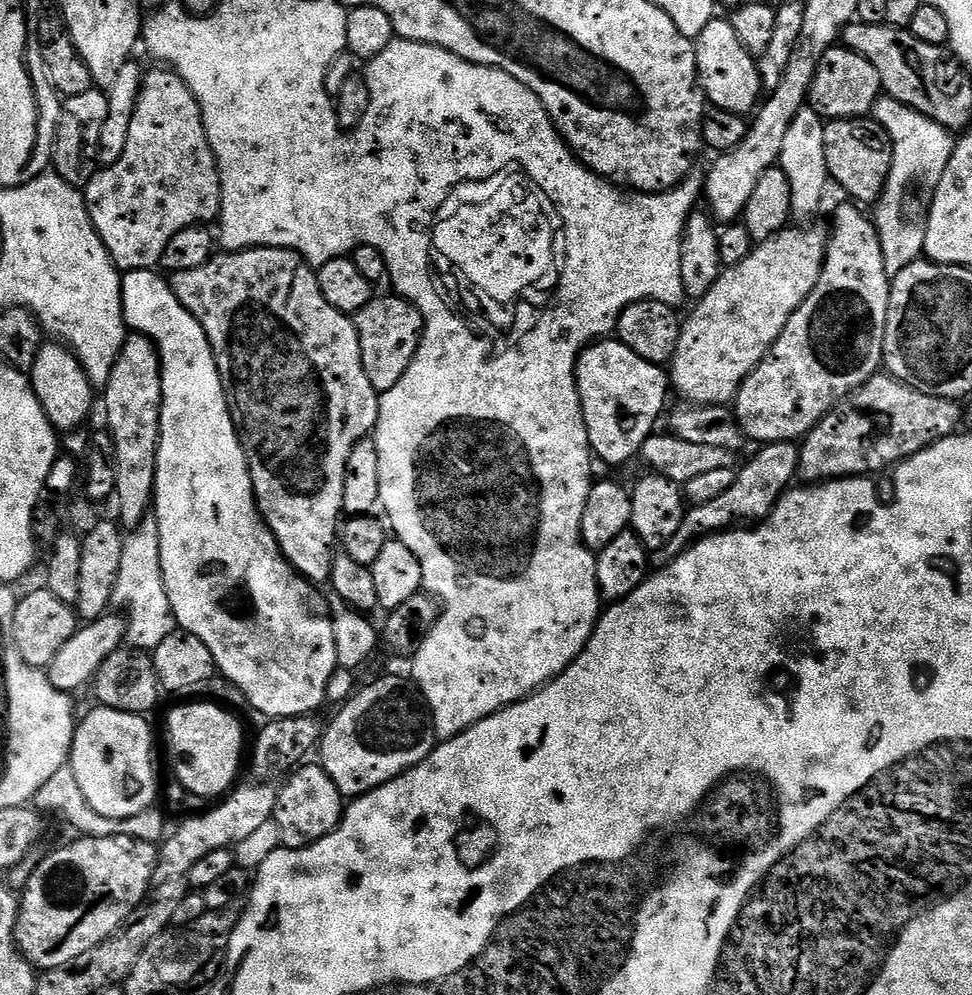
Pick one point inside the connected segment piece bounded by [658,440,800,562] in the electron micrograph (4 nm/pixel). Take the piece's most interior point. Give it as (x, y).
(759, 486)

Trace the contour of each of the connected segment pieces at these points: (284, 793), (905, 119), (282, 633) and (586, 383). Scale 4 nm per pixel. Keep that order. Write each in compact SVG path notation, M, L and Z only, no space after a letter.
M308 762L295 769L279 785L276 796L274 819L280 831L280 843L285 848L305 848L326 838L344 817L346 797L316 762Z
M887 94L876 100L870 114L875 123L887 133L892 144L891 170L884 191L872 208L874 211L872 221L879 234L886 274L892 279L897 277L906 266L919 259L925 248L923 225L902 222L906 206L906 187L920 182L934 186L940 181L956 148L956 138L949 129Z
M151 268L134 270L123 273L120 289L122 290L122 310L124 322L129 329L135 330L141 336L148 336L156 341L156 349L160 355L160 377L162 378L162 406L160 407L160 441L156 455L156 490L154 493L154 513L160 521L161 534L161 568L164 575L165 594L169 596L177 625L183 631L194 634L210 646L210 654L214 654L219 675L225 676L242 695L248 699L248 704L256 712L261 712L264 718L279 718L282 716L310 716L319 713L319 708L325 706L328 699L327 686L337 675L338 665L335 656L335 638L332 618L329 615L327 599L321 594L321 589L312 581L304 579L295 568L289 564L282 554L274 534L268 529L260 508L256 504L256 495L252 489L252 479L248 469L248 459L240 445L240 433L232 420L232 410L228 396L224 393L224 383L216 365L210 342L194 314L178 302L171 283L159 271Z
M601 338L589 344L576 359L576 389L580 395L588 447L592 449L595 459L617 460L624 464L627 460L635 461L648 437L657 431L656 423L664 412L664 403L670 393L670 376L661 365L640 357L619 338Z

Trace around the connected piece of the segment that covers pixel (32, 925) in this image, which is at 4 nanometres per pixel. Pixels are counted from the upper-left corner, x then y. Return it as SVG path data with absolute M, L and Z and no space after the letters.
M81 835L61 848L56 848L28 876L24 896L19 897L20 913L16 923L16 944L20 955L40 970L75 964L82 954L106 942L121 930L153 887L152 875L158 867L158 848L155 843L136 837L98 837Z

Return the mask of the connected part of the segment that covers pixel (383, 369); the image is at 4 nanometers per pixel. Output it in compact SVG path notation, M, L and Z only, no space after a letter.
M389 294L377 295L369 304L362 306L362 310L354 313L354 320L354 331L362 350L362 366L366 370L366 378L370 378L370 386L374 386L376 393L382 394L395 386L402 374L406 374L424 336L424 319L409 300Z

